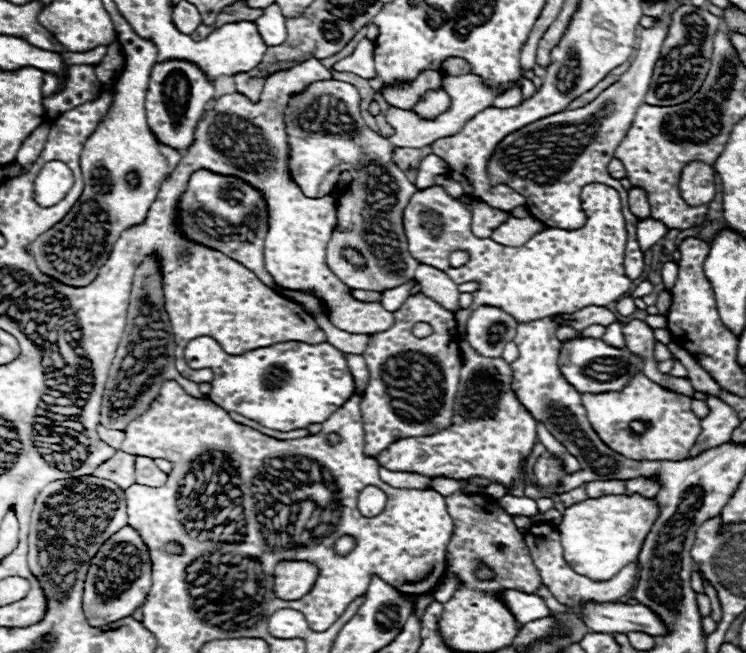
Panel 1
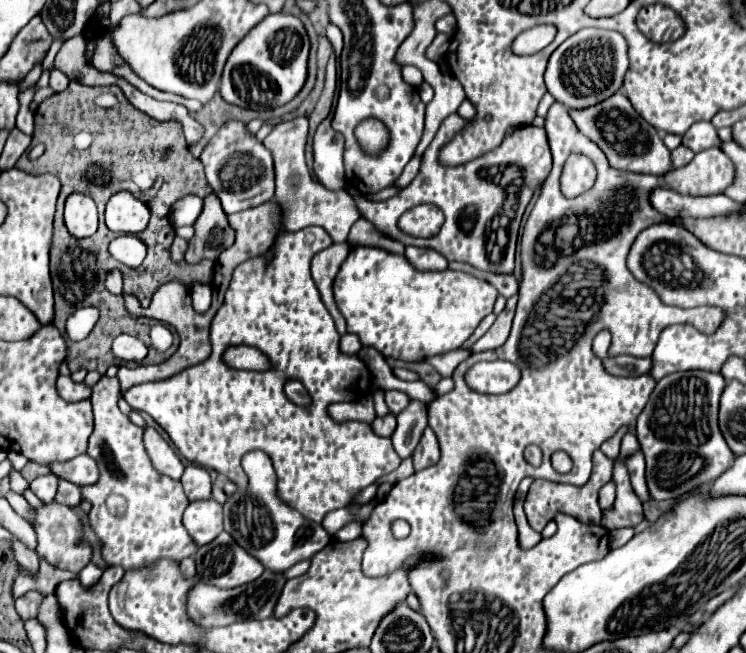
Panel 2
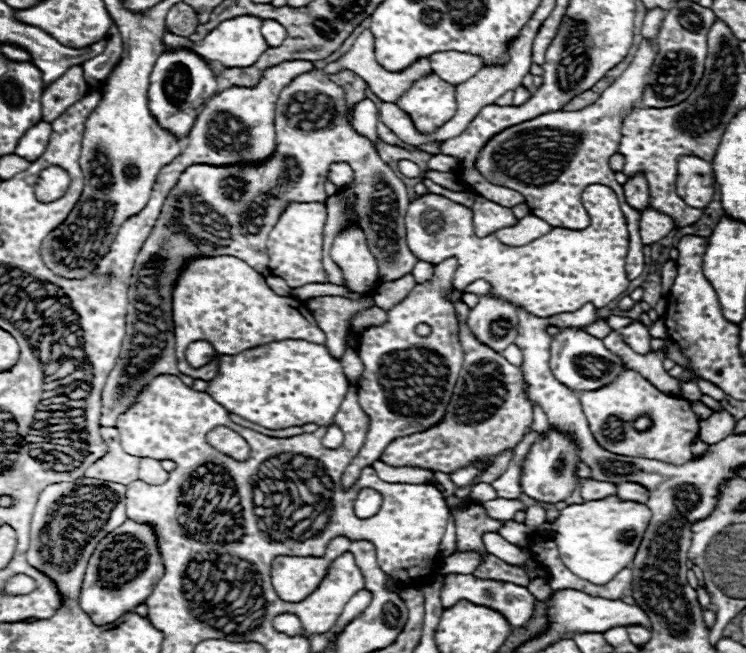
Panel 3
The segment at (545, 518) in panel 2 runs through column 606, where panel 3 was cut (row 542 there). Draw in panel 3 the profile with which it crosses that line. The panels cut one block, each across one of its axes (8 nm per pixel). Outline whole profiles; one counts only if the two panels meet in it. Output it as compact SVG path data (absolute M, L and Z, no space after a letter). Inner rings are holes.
M472 502L462 510L456 510L456 540L458 550L484 550L482 534L498 532L504 522L488 518L480 504Z

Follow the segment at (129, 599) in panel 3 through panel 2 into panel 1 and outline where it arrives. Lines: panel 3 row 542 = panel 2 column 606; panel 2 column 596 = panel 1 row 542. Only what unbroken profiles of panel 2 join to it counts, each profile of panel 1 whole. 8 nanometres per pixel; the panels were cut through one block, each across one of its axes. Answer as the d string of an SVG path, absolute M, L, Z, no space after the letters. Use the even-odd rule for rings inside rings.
M132 526L120 528L90 560L90 568L84 582L84 614L96 628L130 616L144 604L152 586L152 562L150 552L140 534Z

